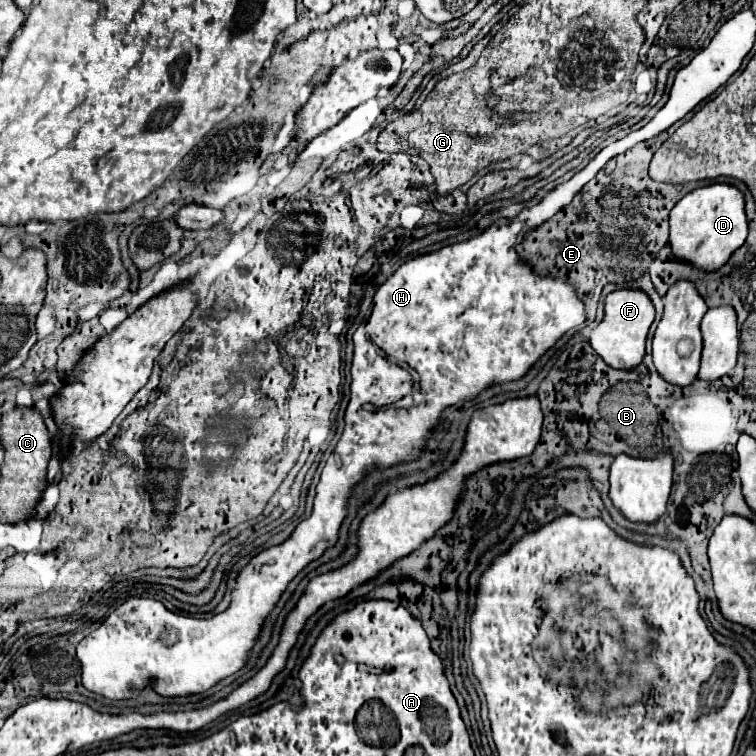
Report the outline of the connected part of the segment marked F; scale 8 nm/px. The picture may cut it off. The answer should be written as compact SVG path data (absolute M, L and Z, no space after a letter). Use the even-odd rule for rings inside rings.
M640 288L614 290L604 300L604 318L590 330L590 344L612 368L634 368L644 358L648 328L654 322L654 304Z

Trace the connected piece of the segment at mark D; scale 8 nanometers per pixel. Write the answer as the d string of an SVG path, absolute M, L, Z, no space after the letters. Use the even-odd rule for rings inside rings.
M726 182L696 188L670 210L672 252L680 260L688 260L698 268L720 268L724 262L728 262L732 252L744 244L746 234L748 222L744 212L744 192Z

